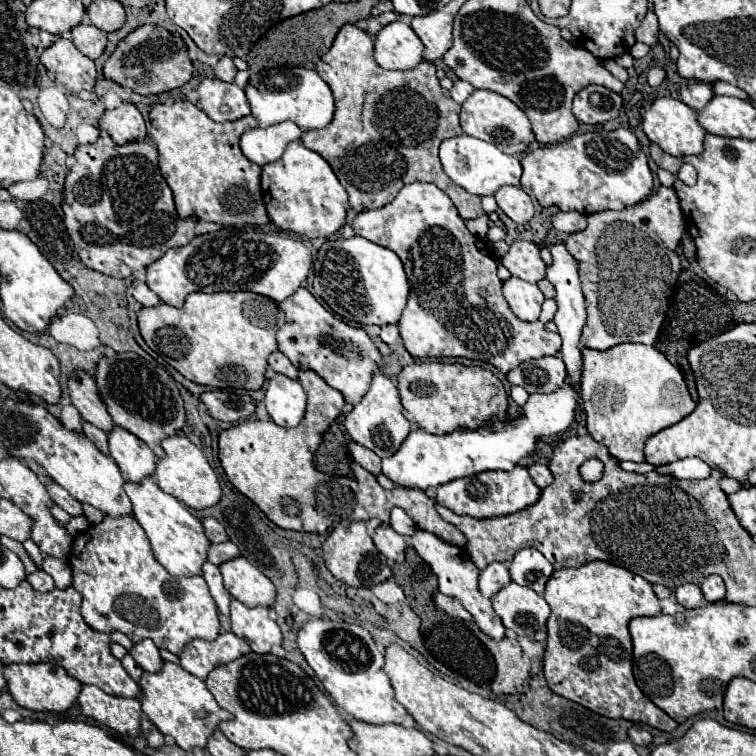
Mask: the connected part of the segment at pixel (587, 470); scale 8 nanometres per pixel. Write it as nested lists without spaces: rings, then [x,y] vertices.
[[[588,460],[586,464],[582,464],[580,472],[582,472],[582,478],[584,478],[584,480],[594,482],[594,480],[598,480],[600,474],[602,474],[602,462],[598,462],[598,460]]]

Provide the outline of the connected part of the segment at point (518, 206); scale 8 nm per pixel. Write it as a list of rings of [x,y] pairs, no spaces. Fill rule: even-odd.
[[[502,186],[494,194],[494,198],[496,198],[496,204],[500,206],[500,210],[518,224],[528,222],[534,216],[534,204],[532,204],[530,196],[518,186]]]

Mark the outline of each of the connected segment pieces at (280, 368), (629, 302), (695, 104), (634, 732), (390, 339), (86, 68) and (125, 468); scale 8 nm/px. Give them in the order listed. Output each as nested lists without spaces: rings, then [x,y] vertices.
[[[274,352],[274,354],[268,358],[268,364],[270,364],[270,368],[272,368],[274,372],[280,372],[280,374],[292,378],[292,380],[298,378],[298,368],[296,368],[282,352]]]
[[[660,186],[658,192],[640,204],[620,212],[602,210],[590,214],[586,230],[568,234],[566,246],[580,262],[580,280],[588,312],[580,350],[608,350],[622,342],[656,342],[666,316],[668,296],[680,272],[676,248],[684,232],[684,214],[676,190]]]
[[[692,80],[684,88],[680,88],[680,100],[684,104],[688,104],[690,108],[694,108],[694,110],[702,110],[710,102],[712,96],[714,96],[712,88],[706,82]]]
[[[632,726],[632,728],[628,730],[628,738],[630,738],[634,744],[638,744],[638,746],[648,746],[648,744],[652,742],[652,736],[650,736],[650,732],[648,732],[644,726]]]
[[[384,326],[382,332],[380,332],[380,338],[382,338],[382,342],[386,342],[388,346],[394,346],[396,342],[400,342],[398,326]]]
[[[58,38],[50,48],[42,52],[40,62],[54,76],[54,80],[72,94],[78,94],[82,90],[94,90],[96,86],[98,72],[94,60],[84,56],[72,44],[72,40]]]
[[[114,426],[108,432],[108,444],[110,444],[110,456],[114,458],[126,480],[140,482],[140,478],[150,476],[154,472],[156,466],[154,452],[126,428]]]

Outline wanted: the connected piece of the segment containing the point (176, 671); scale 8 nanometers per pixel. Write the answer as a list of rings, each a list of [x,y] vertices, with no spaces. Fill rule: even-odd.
[[[164,662],[162,664],[162,670],[160,672],[142,672],[140,680],[140,690],[142,690],[142,696],[140,696],[140,702],[142,702],[142,712],[148,716],[148,720],[162,732],[162,734],[168,734],[176,740],[176,744],[184,750],[192,750],[196,746],[204,748],[206,746],[206,740],[212,736],[212,732],[216,730],[218,722],[222,720],[228,720],[232,718],[230,712],[222,710],[214,696],[208,692],[204,680],[188,674],[186,670],[182,670],[178,664],[172,664],[172,662]],[[200,710],[206,710],[208,716],[206,718],[198,718],[196,712]]]

